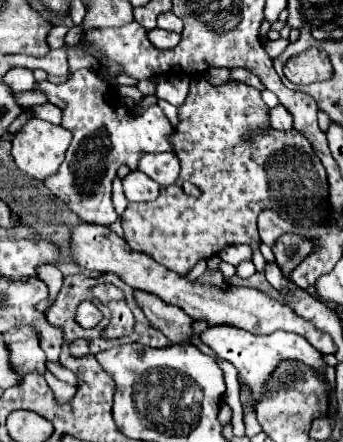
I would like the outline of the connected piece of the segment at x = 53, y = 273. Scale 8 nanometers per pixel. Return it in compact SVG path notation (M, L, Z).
M50 264L38 266L38 274L40 274L40 278L46 282L46 286L50 290L50 294L48 294L48 308L50 308L54 304L54 300L56 300L56 294L62 288L64 276L62 276L62 272L56 266L50 266Z

